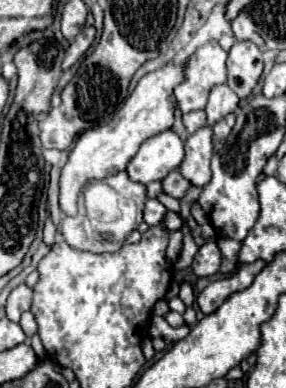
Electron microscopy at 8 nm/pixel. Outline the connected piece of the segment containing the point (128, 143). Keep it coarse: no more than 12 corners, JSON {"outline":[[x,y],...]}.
{"outline":[[188,60],[140,78],[108,124],[78,138],[60,176],[76,214],[88,180],[126,170],[172,128]]}

